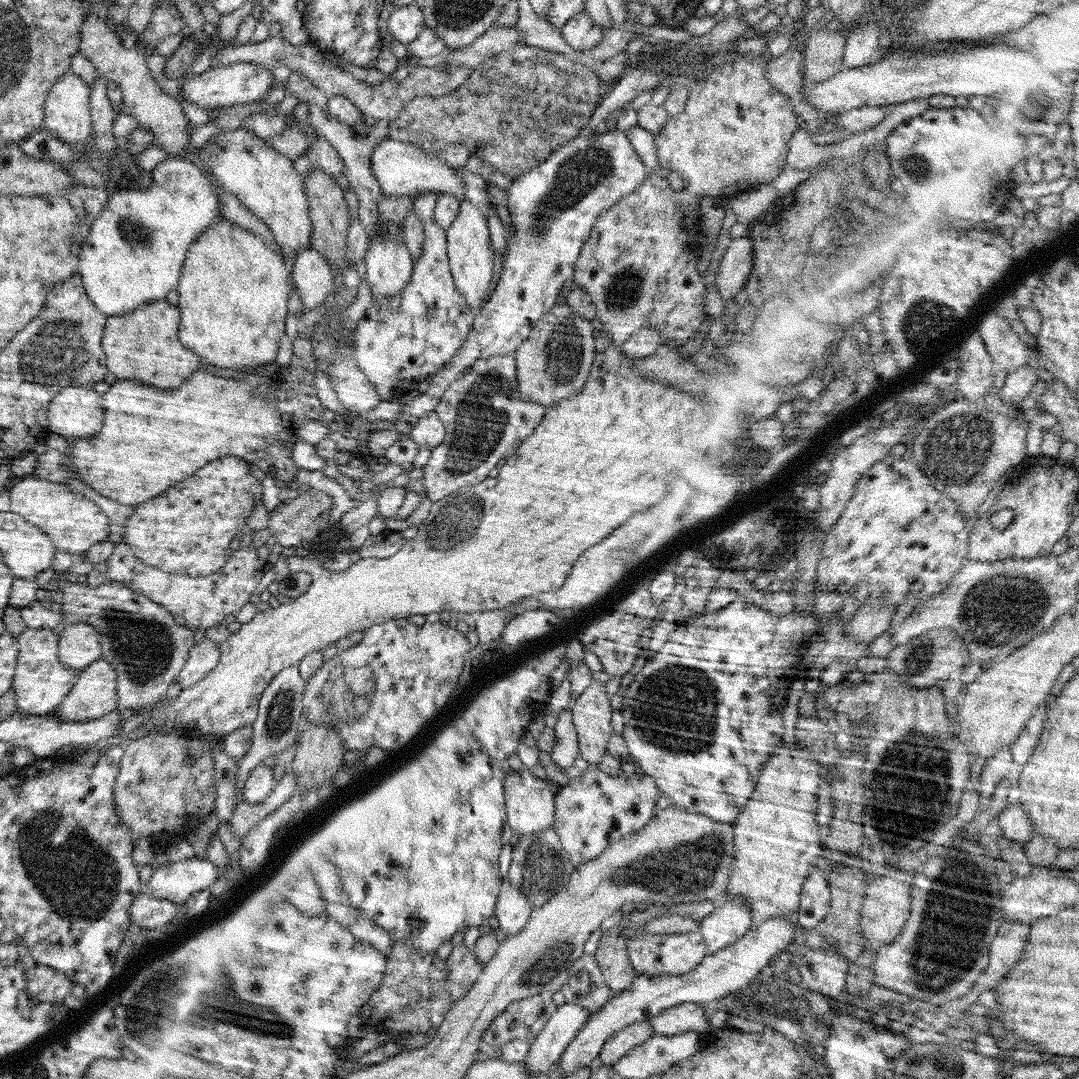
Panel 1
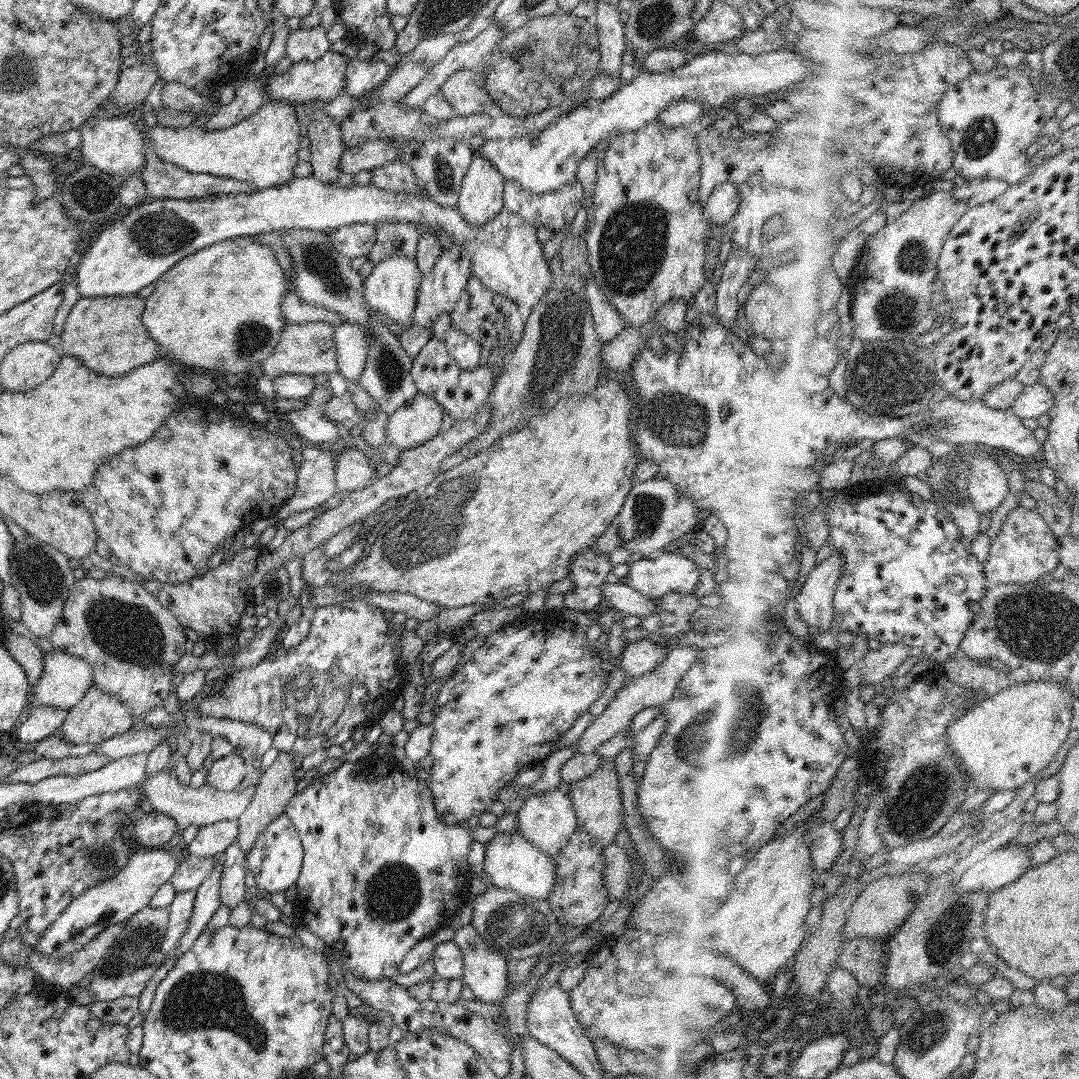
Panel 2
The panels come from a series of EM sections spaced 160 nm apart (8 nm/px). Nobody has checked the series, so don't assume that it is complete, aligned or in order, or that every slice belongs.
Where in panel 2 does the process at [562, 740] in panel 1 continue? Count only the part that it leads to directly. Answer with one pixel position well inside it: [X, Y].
[547, 821]

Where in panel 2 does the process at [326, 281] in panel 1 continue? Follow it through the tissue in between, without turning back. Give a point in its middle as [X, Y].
[352, 241]

